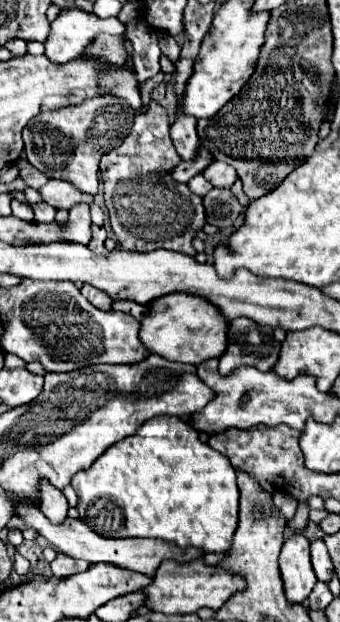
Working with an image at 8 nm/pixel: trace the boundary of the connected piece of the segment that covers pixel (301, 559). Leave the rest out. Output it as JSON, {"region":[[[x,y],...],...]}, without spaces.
{"region":[[[301,532],[285,540],[279,556],[279,570],[287,602],[301,604],[317,582],[309,560],[309,540]]]}

